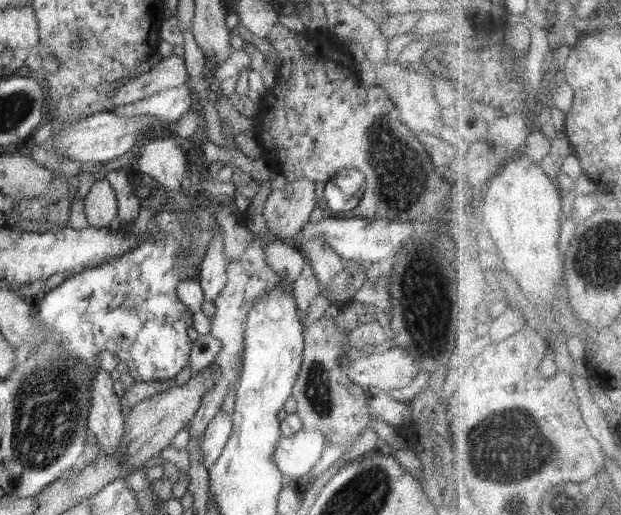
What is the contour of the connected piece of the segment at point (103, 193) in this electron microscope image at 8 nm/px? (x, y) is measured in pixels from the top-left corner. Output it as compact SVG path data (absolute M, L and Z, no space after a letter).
M105 177L93 183L83 201L90 227L109 228L110 222L118 217L116 194Z

